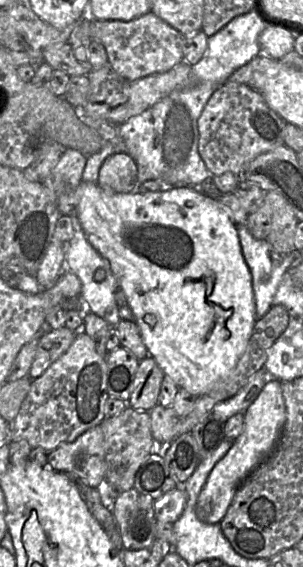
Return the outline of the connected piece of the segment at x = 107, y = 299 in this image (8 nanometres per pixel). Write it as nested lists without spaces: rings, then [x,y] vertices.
[[[76,216],[71,218],[74,234],[69,242],[63,243],[65,270],[74,273],[81,281],[83,308],[103,318],[111,327],[116,327],[121,320],[135,322],[136,318],[129,305],[119,307],[116,303],[115,292],[119,283],[111,270],[109,261],[103,258],[87,241]]]

